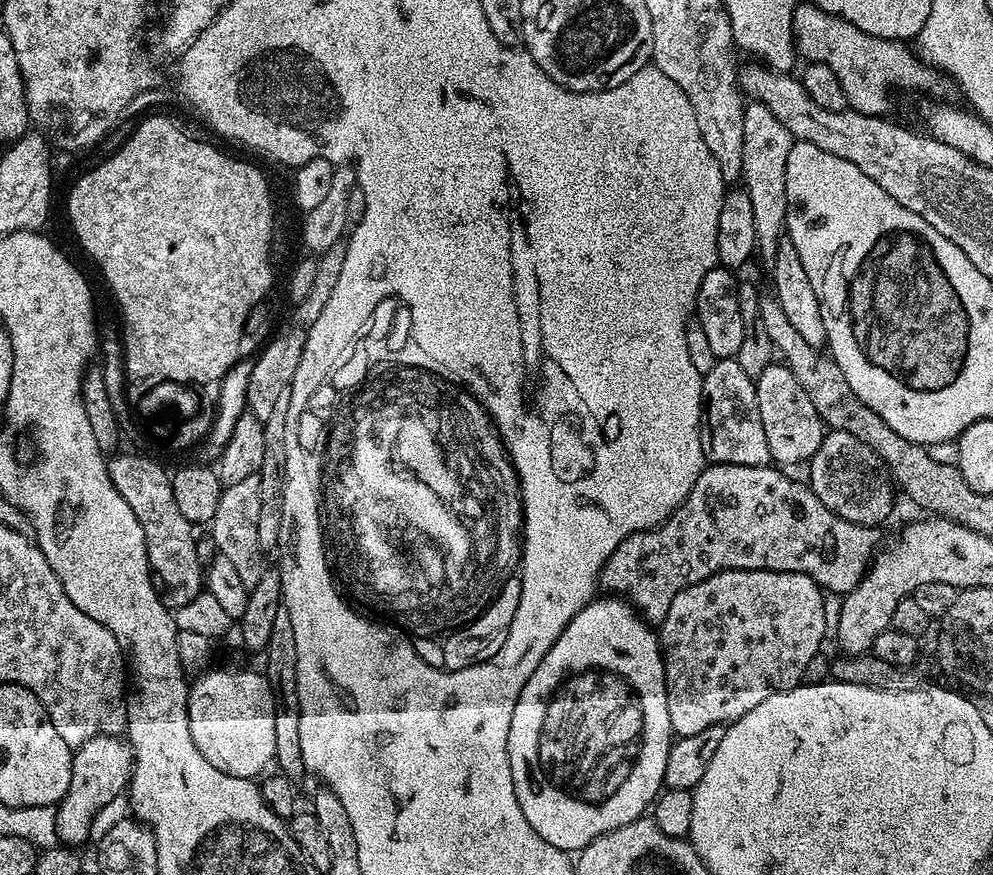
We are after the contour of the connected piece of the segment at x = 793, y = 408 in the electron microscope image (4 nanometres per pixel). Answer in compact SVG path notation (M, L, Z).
M774 362L770 366L766 366L766 370L762 370L762 374L755 377L755 381L758 411L761 414L766 440L769 443L771 459L780 466L788 466L784 464L800 464L802 462L804 464L810 461L823 442L826 425L820 419L818 410L814 410L814 402L810 402L810 398L806 398L806 390L802 390L802 386L798 386L798 378L794 378L794 374L788 369L787 364Z

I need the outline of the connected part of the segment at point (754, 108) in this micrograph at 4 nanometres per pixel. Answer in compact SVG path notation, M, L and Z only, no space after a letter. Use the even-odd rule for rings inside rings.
M755 102L744 105L742 141L742 187L750 194L750 206L754 206L754 234L758 256L771 266L778 254L778 246L786 229L786 158L794 143L791 134L766 110Z

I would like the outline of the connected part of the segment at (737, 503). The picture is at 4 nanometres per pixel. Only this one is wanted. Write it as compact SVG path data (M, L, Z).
M709 463L669 520L651 532L635 532L621 542L605 562L599 583L612 591L609 593L626 598L627 603L652 626L664 621L666 610L670 610L670 602L674 602L678 593L726 570L765 568L771 572L801 572L829 593L847 594L854 590L878 551L877 529L844 521L818 500L807 483L799 484L784 472L787 471L776 466Z

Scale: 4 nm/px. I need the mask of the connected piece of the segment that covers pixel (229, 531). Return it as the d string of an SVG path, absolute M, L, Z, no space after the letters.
M259 475L242 478L242 482L221 491L218 511L210 525L210 537L215 551L234 565L236 573L249 590L256 585L258 578L262 578L266 567L266 552L258 542L258 518L262 518L263 501Z

